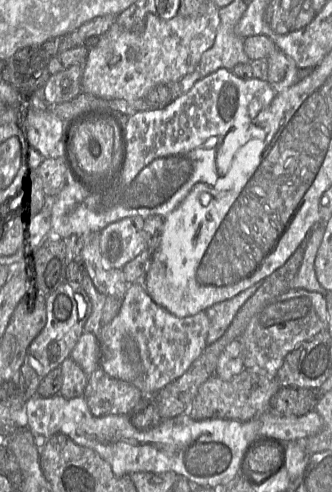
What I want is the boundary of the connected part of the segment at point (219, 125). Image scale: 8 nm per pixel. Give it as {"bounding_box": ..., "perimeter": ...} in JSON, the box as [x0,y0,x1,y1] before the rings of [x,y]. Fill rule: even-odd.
{"bounding_box":[47,69,277,239],"perimeter":[[[219,69],[198,80],[187,93],[177,97],[165,107],[152,111],[138,112],[130,117],[127,117],[127,124],[125,127],[127,139],[126,156],[124,164],[118,173],[117,188],[108,194],[92,194],[71,178],[68,179],[65,186],[56,196],[49,197],[49,207],[47,208],[49,208],[51,215],[51,236],[67,239],[72,235],[89,235],[90,233],[99,233],[107,225],[131,216],[140,216],[144,219],[152,215],[166,217],[180,205],[180,203],[185,199],[196,183],[205,182],[209,185],[214,185],[220,176],[222,177],[227,173],[230,168],[230,164],[228,164],[228,158],[221,158],[223,154],[223,146],[221,147],[222,141],[227,135],[230,134],[230,132],[233,132],[233,136],[236,137],[237,141],[236,151],[242,149],[245,144],[250,143],[250,139],[253,136],[259,135],[259,131],[258,133],[252,133],[252,128],[258,128],[258,124],[255,121],[256,115],[261,110],[268,107],[276,95],[277,91],[265,80],[253,77],[250,79],[242,79],[236,76],[231,70]]]}

